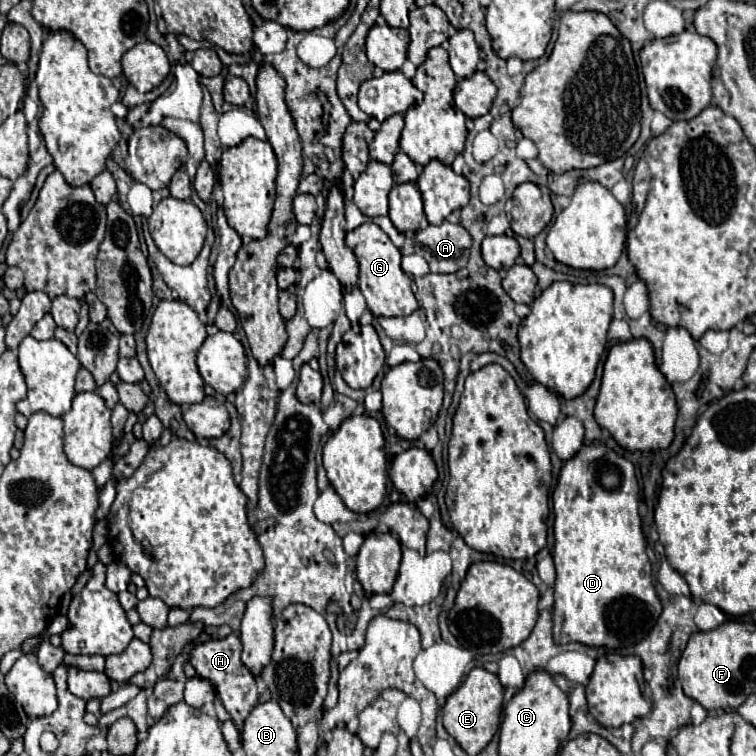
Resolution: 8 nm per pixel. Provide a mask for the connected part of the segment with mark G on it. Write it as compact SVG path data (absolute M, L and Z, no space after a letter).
M361 224L347 232L345 244L359 260L359 290L363 292L373 316L409 316L419 308L411 290L411 278L401 268L401 252L379 226Z

